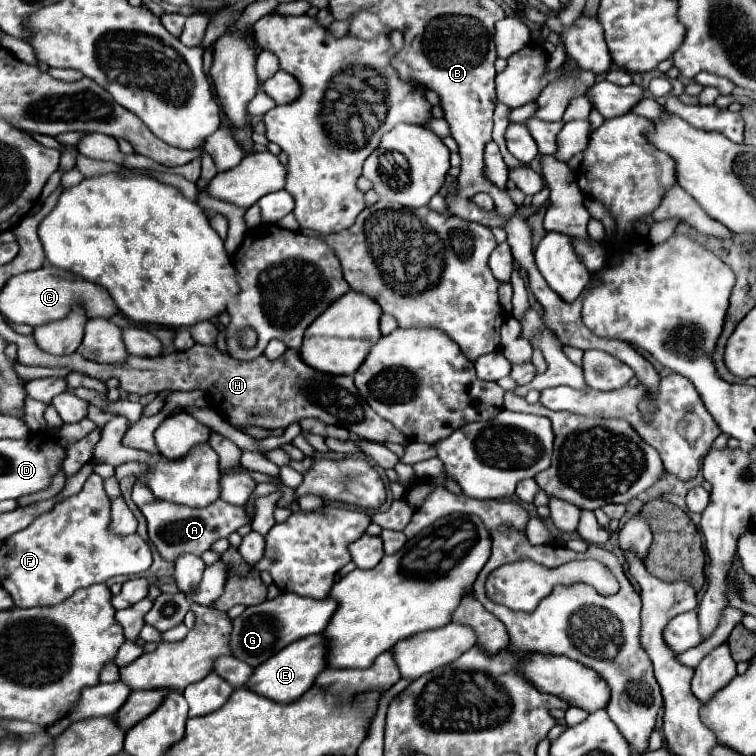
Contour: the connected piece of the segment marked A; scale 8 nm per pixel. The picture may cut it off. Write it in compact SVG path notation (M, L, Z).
M143 481L135 483L133 501L147 519L149 539L153 541L153 545L157 547L161 557L167 561L175 561L175 557L179 553L201 555L217 539L229 537L239 527L251 523L251 517L247 515L245 505L231 505L223 499L217 499L207 507L187 507L187 505L179 505L179 503L171 503L171 501L161 501L151 493L151 489Z

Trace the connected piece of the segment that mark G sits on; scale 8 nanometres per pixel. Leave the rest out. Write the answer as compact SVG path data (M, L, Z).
M281 593L271 601L263 601L259 605L247 607L237 619L233 619L231 641L229 641L233 657L245 661L247 665L257 667L261 661L269 659L273 653L281 651L289 643L321 633L327 627L335 609L337 603L333 599L315 601L315 599L299 597L295 593Z

